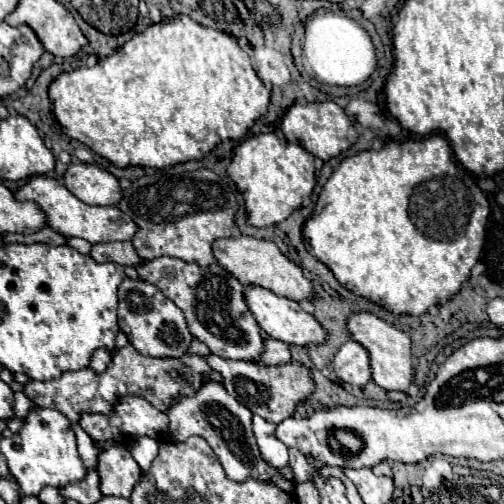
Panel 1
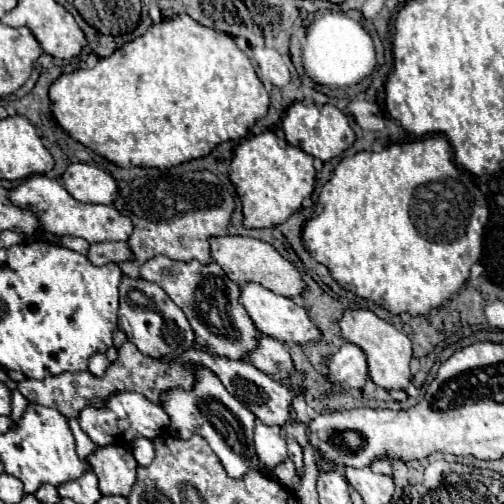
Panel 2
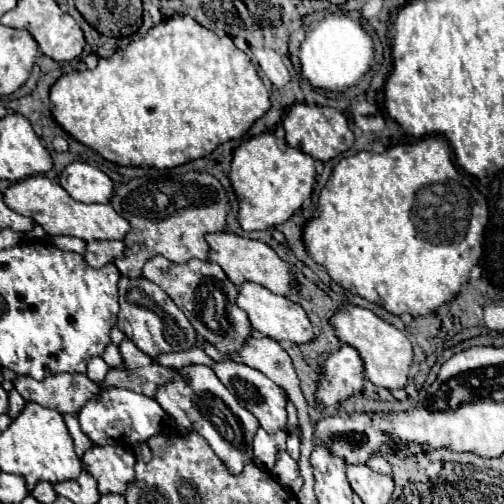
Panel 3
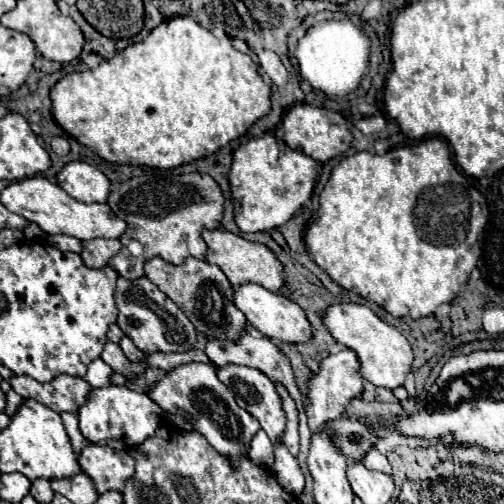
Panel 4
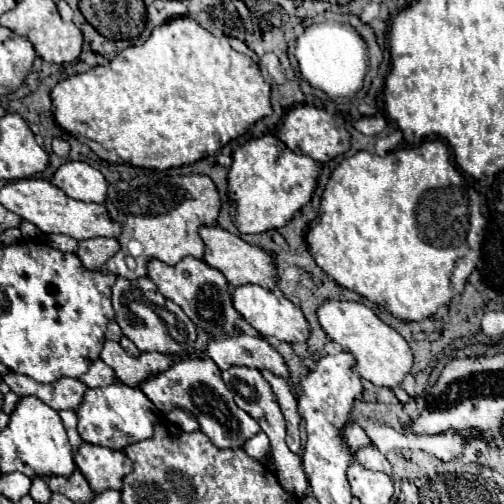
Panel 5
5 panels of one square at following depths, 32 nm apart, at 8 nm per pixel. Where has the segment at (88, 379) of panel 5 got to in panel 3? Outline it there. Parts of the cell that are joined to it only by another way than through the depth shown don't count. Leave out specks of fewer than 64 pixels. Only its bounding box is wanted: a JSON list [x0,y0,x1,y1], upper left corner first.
[88,356,110,382]

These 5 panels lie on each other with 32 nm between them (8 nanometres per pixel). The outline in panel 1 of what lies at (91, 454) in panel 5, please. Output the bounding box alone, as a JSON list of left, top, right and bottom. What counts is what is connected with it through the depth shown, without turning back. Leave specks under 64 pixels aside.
[98,446,142,498]

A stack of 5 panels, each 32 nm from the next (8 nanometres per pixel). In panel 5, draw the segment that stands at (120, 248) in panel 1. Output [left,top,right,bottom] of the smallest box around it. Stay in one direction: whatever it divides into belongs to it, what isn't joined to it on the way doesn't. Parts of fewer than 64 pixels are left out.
[76,238,120,270]

